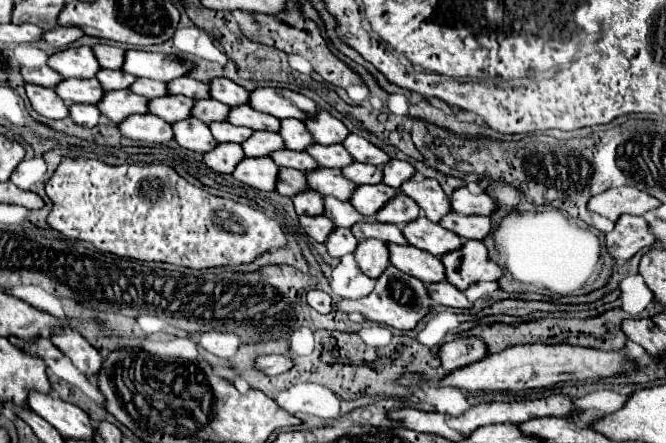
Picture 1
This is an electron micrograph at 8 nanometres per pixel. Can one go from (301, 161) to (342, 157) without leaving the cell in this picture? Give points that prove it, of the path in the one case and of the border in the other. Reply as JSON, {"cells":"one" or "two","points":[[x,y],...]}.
{"cells":"two","points":[[307,151],[317,161],[317,164],[320,165],[320,167]]}

